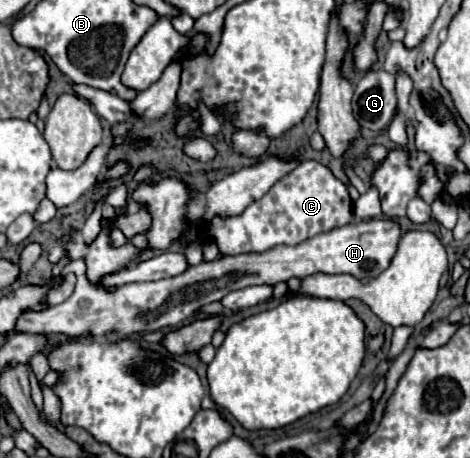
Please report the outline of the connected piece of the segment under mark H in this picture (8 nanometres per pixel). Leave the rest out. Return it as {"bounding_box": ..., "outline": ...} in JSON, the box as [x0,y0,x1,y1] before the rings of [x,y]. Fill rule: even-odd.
{"bounding_box":[20,218,400,336],"outline":[[[392,218],[364,220],[348,224],[324,234],[318,234],[298,246],[276,246],[264,254],[238,254],[222,256],[212,262],[202,262],[188,268],[184,274],[140,284],[124,284],[114,292],[98,288],[84,278],[84,262],[72,262],[76,274],[76,288],[72,296],[44,310],[44,314],[24,314],[20,318],[20,330],[66,334],[66,336],[130,336],[136,332],[156,332],[162,328],[174,328],[190,318],[194,310],[214,300],[222,300],[228,292],[254,284],[278,284],[288,278],[304,278],[316,272],[324,274],[352,274],[358,280],[372,280],[384,272],[394,256],[394,246],[400,240],[400,224]]]}

